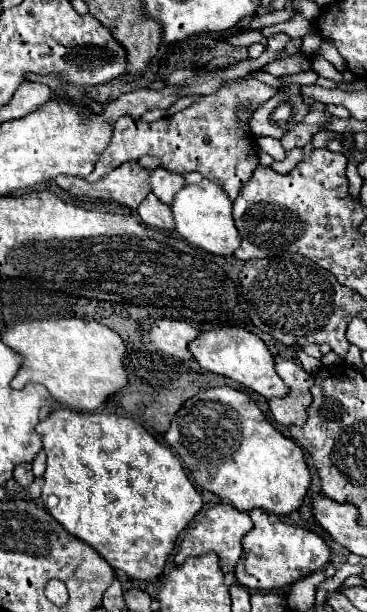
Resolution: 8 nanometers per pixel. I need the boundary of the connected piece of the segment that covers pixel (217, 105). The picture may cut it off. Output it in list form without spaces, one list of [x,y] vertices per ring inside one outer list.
[[[250,77],[234,85],[222,85],[216,93],[200,97],[194,105],[178,111],[170,117],[164,117],[154,123],[146,123],[142,119],[120,117],[114,125],[114,137],[100,155],[94,171],[86,177],[88,183],[100,181],[106,173],[120,167],[126,161],[140,159],[144,155],[154,155],[166,165],[164,169],[174,173],[190,173],[198,171],[218,187],[222,187],[228,197],[234,201],[240,193],[242,185],[252,177],[252,171],[258,167],[258,153],[254,149],[256,141],[250,135],[248,127],[242,127],[236,119],[238,103],[250,103],[252,109],[258,103],[268,101],[276,89],[270,85]]]

